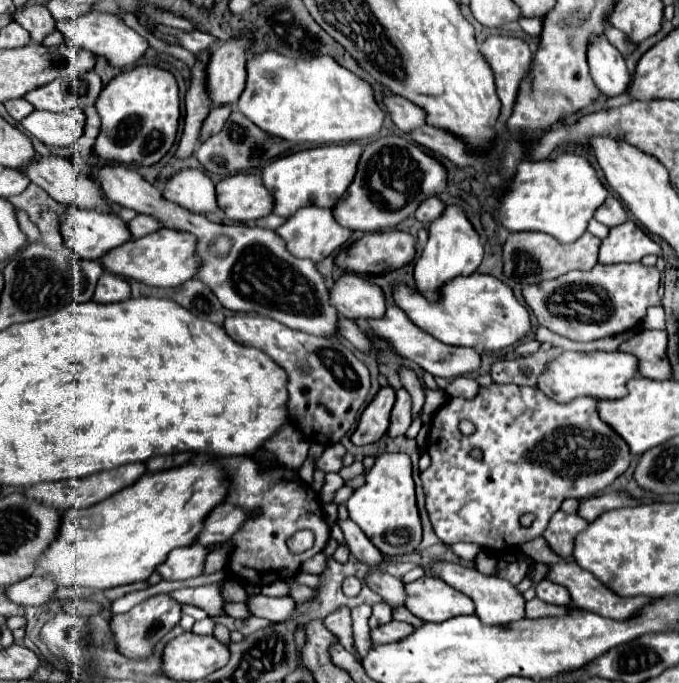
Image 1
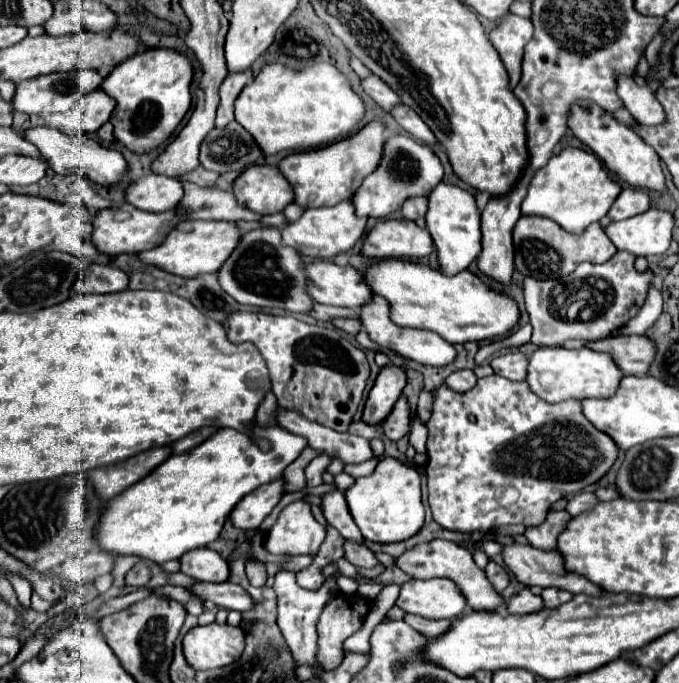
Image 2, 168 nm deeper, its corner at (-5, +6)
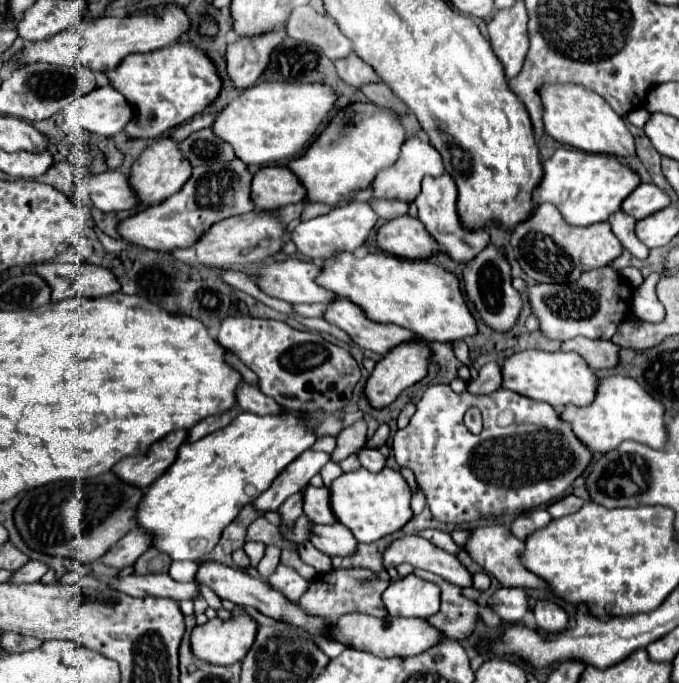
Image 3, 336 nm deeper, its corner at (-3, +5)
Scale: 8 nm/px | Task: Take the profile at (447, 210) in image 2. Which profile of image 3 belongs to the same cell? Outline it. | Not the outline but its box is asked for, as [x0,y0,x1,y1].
[415,172,489,262]

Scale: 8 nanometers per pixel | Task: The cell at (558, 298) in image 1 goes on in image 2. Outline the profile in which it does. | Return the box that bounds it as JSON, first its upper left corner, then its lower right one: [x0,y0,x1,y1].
[525,251,653,347]

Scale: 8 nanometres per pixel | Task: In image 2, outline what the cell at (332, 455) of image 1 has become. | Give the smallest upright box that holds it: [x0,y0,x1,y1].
[305,455,331,487]

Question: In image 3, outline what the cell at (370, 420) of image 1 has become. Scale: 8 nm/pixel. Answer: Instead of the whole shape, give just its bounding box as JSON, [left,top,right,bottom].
[365,338,431,408]

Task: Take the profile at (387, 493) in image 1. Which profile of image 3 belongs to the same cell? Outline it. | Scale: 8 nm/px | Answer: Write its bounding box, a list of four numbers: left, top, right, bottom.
[329,468,413,542]

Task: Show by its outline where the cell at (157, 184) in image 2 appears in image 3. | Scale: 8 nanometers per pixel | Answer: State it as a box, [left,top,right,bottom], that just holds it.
[81,170,139,212]

